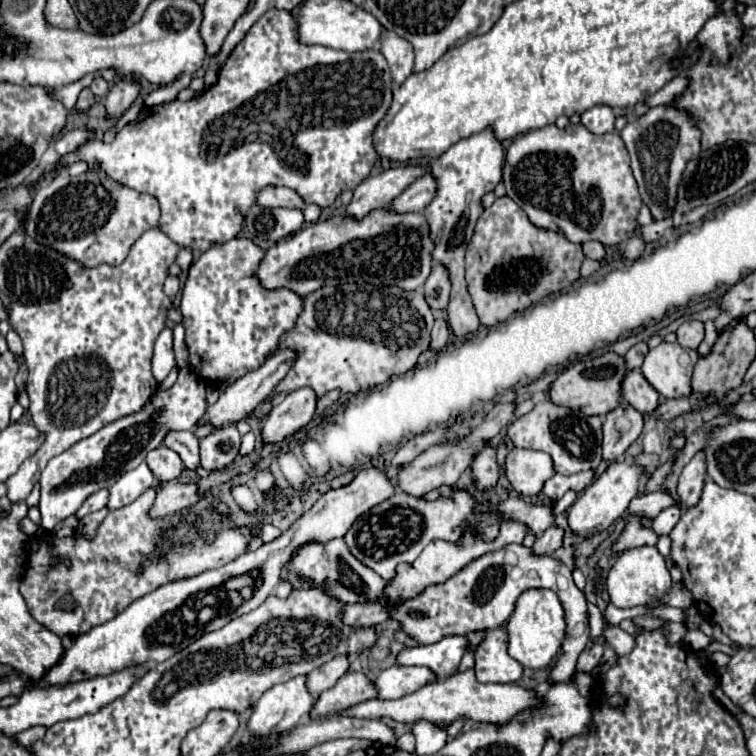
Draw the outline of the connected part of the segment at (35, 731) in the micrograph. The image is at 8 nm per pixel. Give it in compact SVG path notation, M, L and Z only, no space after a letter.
M34 726L34 728L28 728L28 730L24 730L24 732L20 732L18 736L16 736L16 740L20 742L20 744L24 744L24 746L32 746L32 742L36 742L36 740L40 740L44 734L46 734L46 726Z

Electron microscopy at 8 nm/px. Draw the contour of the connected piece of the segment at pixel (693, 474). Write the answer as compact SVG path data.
M700 450L680 474L678 494L680 494L682 508L690 508L700 500L704 480L706 480L706 462L704 462L704 450Z

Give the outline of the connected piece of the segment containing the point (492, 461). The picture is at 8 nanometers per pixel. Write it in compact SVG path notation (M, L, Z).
M486 442L484 448L472 458L470 462L472 470L472 486L476 490L488 492L498 482L498 466L496 466L496 448Z

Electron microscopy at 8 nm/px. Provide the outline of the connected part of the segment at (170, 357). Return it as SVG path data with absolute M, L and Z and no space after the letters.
M164 328L154 344L154 358L152 358L152 374L158 382L162 382L170 370L176 366L174 352L172 352L172 330Z

